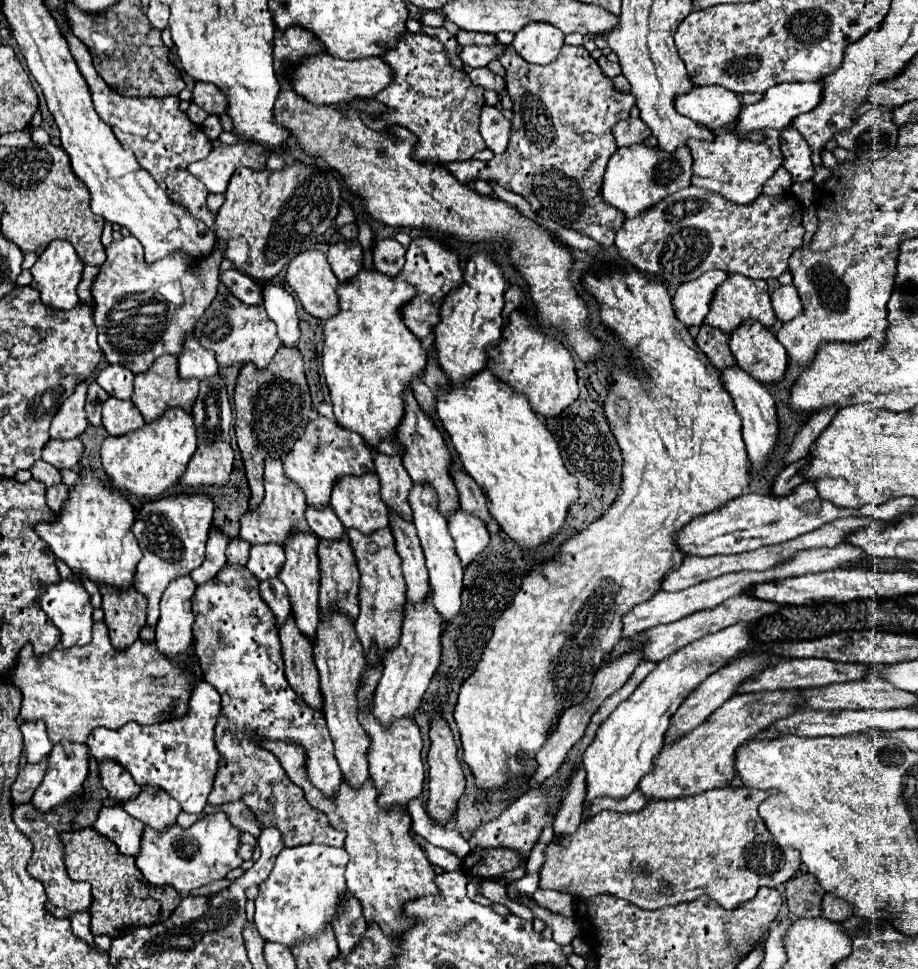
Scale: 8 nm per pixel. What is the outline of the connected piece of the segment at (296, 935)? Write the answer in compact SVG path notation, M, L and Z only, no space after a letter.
M304 844L284 848L270 876L260 884L256 898L254 924L260 936L268 942L278 942L292 948L298 940L314 940L338 918L340 906L346 902L346 872L348 856L344 848Z

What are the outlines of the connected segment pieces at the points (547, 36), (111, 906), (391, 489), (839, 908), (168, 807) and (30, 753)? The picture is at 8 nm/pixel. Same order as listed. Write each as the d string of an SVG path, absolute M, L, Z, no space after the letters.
M530 22L514 40L514 50L532 64L550 64L564 44L564 34L546 22Z
M94 828L62 832L62 842L66 850L68 874L78 882L92 884L92 934L106 934L110 938L120 936L122 930L136 926L154 926L160 922L160 912L168 918L180 904L180 894L142 880L142 872L136 868L136 858L118 852L118 846L108 838L100 836Z
M376 452L374 464L376 464L376 474L380 476L384 504L388 506L390 512L396 512L406 522L412 522L412 508L408 496L414 484L402 466L402 460L394 460L392 456L378 456Z
M834 894L824 896L824 900L822 900L822 916L824 918L834 920L834 922L842 922L842 920L850 918L850 914L854 914L854 912L852 912L852 906L846 900L842 900Z
M142 788L134 800L128 800L124 810L158 832L170 830L182 812L180 804L174 802L172 796L166 796L166 792L158 792L158 788Z
M30 722L30 724L20 724L20 732L24 736L24 748L26 748L26 758L30 764L36 764L44 758L50 756L52 752L52 742L48 740L46 726L42 722Z

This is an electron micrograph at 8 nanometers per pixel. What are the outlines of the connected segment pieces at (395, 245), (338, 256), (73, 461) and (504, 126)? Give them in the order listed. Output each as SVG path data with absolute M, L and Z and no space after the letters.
M388 238L388 240L380 240L374 246L372 254L374 254L376 270L382 274L388 274L388 276L394 276L402 270L406 248L400 242L396 242L394 238Z
M338 242L338 244L332 244L330 250L328 250L328 260L332 264L332 270L336 274L336 278L346 284L350 282L362 268L362 246L358 242Z
M74 438L74 440L48 440L46 448L42 450L42 458L56 466L56 468L70 468L74 470L84 454L84 444Z
M484 106L480 114L480 132L486 140L486 146L494 154L502 154L508 148L510 134L512 134L512 122L502 116L500 110L492 106Z

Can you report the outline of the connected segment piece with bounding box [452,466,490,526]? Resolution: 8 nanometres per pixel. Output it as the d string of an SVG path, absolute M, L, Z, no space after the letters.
M452 466L452 476L456 480L456 488L460 492L460 506L464 512L478 516L486 526L490 524L490 512L486 506L486 496L480 486L462 470Z

